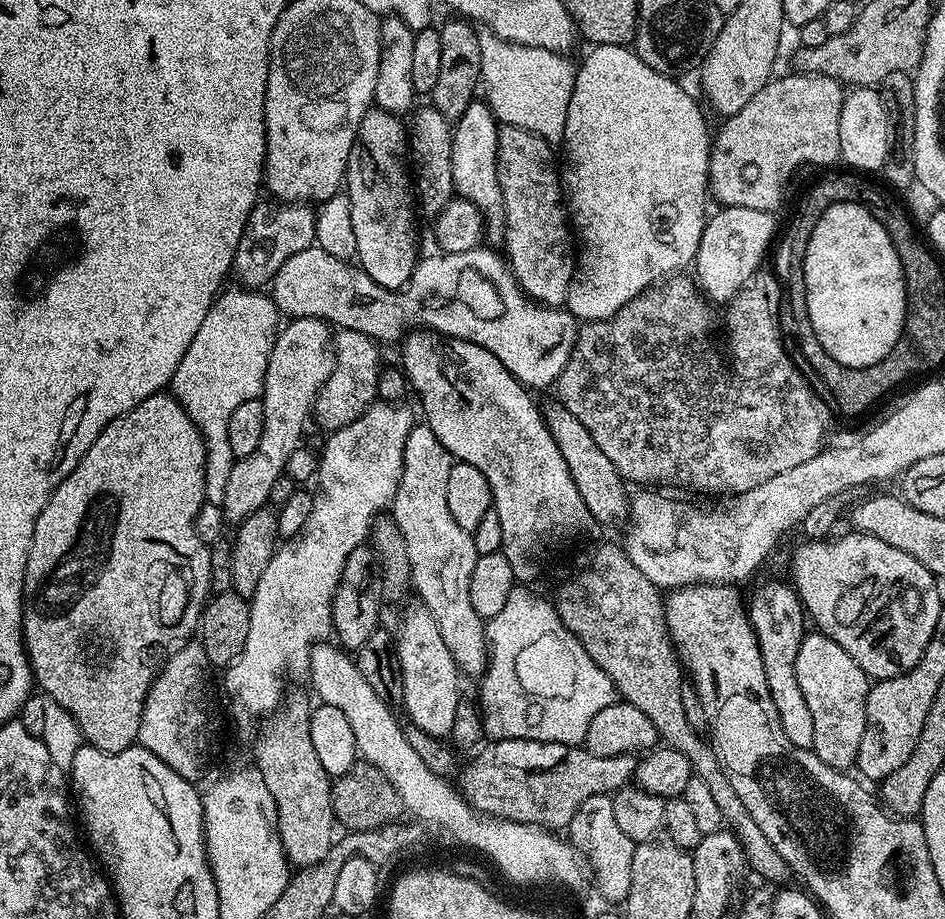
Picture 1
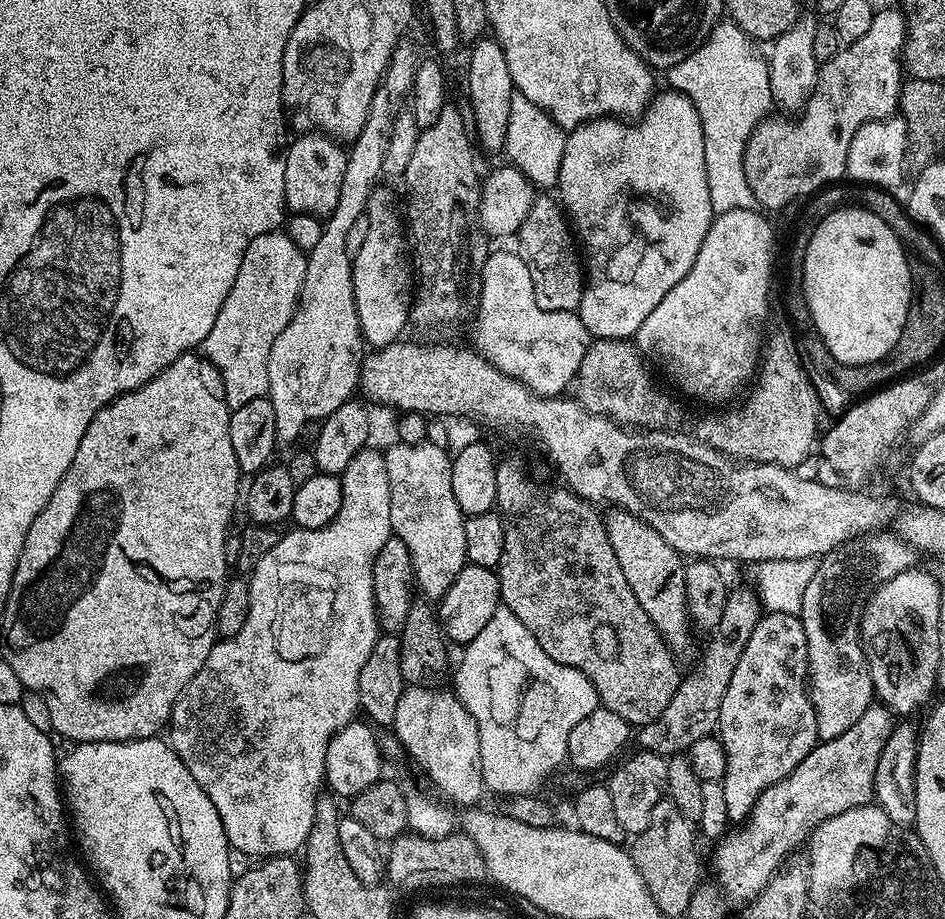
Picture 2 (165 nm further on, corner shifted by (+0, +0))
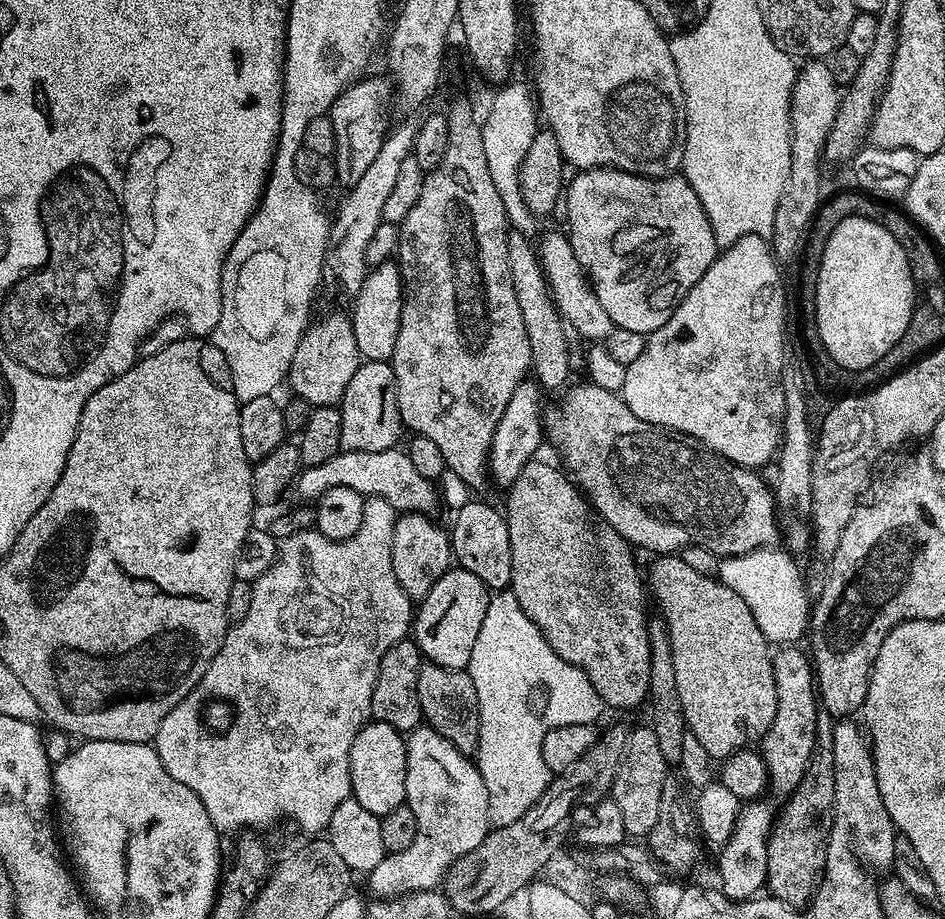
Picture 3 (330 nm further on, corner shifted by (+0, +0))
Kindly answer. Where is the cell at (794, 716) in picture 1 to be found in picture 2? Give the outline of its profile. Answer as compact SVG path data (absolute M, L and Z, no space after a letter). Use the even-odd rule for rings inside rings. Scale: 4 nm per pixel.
M768 612L761 615L759 622L754 628L753 634L750 636L749 642L746 643L746 648L743 650L741 657L738 658L738 664L734 667L733 677L730 678L730 684L726 688L726 694L723 695L721 713L718 716L717 729L729 732L726 736L727 743L730 745L731 751L736 752L740 757L733 759L728 765L727 779L723 781L724 793L726 794L726 814L729 821L743 822L748 819L748 814L751 812L756 799L765 792L770 785L778 783L782 778L786 778L792 771L798 767L806 758L806 754L810 754L810 750L815 748L818 743L816 735L816 715L814 714L814 706L810 689L806 683L808 675L808 647L806 646L806 630L802 626L799 615L790 613Z

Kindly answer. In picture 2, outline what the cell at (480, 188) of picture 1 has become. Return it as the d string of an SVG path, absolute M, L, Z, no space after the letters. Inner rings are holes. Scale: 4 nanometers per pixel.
M481 38L471 48L472 53L468 56L468 104L472 107L470 120L474 125L474 136L479 147L481 144L486 151L500 154L506 142L506 126L510 126L510 102L514 95L506 54L502 54L502 46L494 38Z

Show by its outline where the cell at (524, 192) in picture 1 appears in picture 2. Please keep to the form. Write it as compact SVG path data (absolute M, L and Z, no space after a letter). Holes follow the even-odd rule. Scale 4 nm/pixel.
M540 194L533 199L530 214L526 214L526 222L522 222L518 233L518 255L530 270L530 282L534 282L534 302L538 302L542 310L576 312L582 302L586 272L570 221L563 207L548 196L551 195Z

